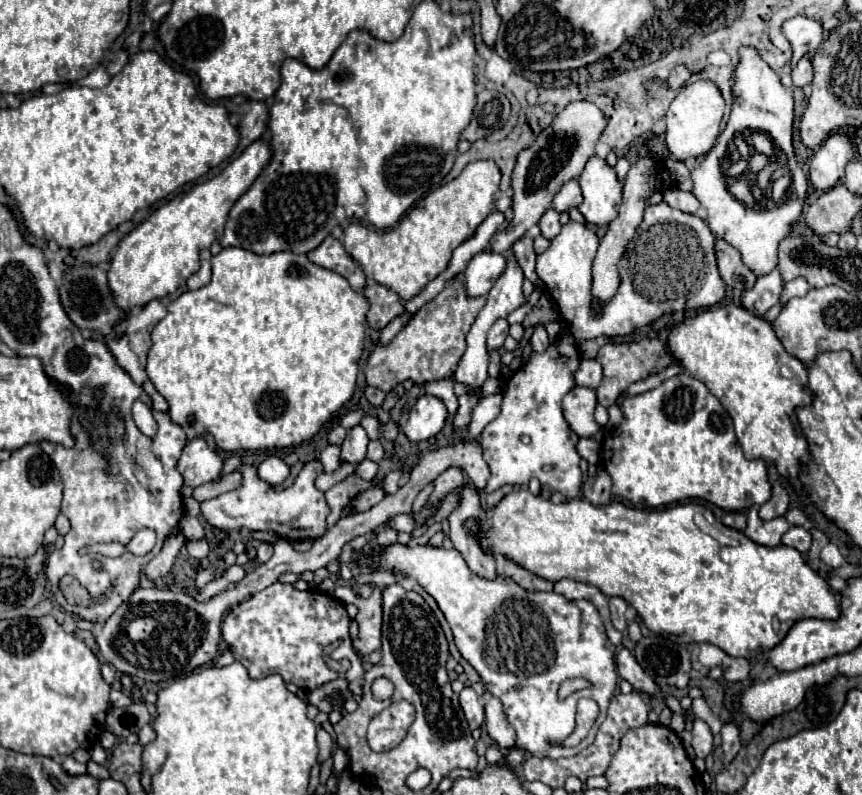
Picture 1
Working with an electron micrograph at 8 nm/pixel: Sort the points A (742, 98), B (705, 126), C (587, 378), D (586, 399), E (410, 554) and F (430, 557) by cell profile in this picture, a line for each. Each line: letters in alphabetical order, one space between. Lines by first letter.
A
B
C
D
E F

